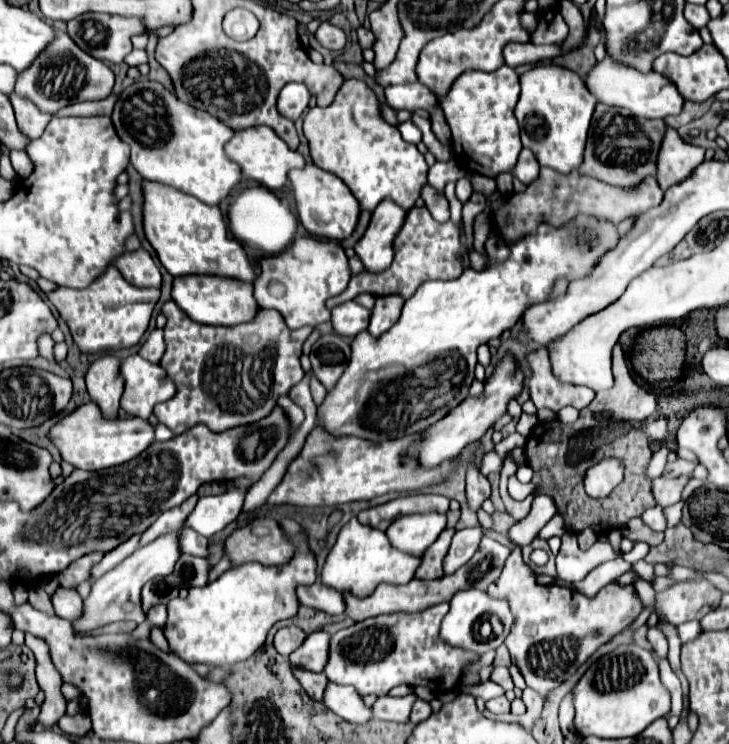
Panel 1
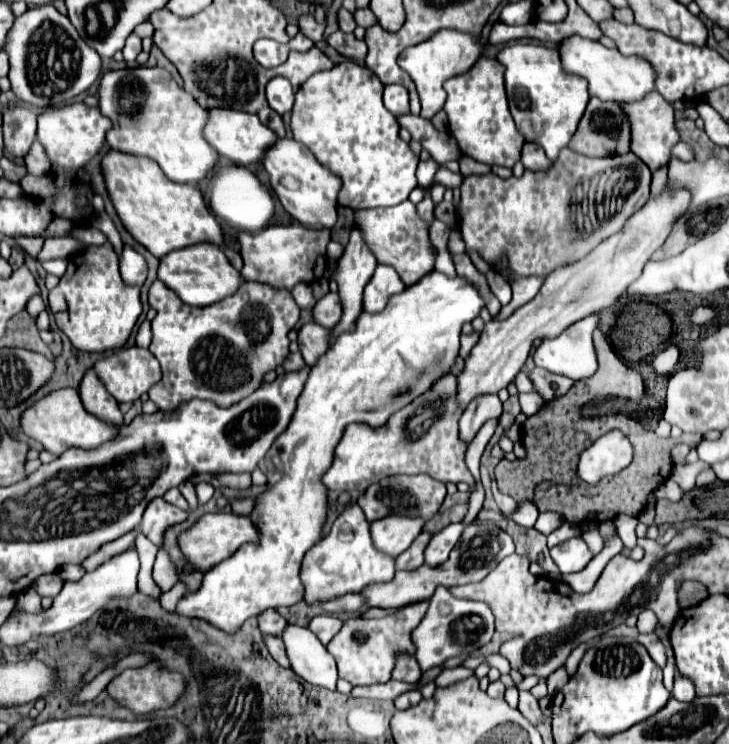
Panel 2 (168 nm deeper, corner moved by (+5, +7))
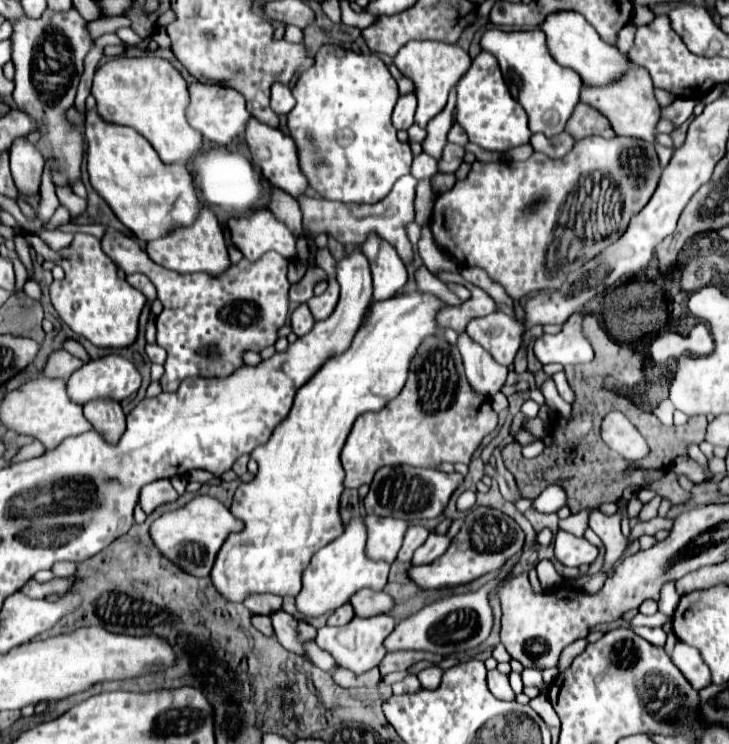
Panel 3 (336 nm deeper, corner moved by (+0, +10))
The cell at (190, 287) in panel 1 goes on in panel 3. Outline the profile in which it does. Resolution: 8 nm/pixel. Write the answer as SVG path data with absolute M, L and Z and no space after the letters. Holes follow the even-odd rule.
M201 208L201 214L199 214L199 218L193 226L173 230L169 236L159 238L155 242L149 242L147 254L155 264L165 266L165 268L179 272L179 274L207 272L209 276L217 278L225 270L229 270L229 266L231 266L231 260L229 260L229 254L227 254L227 244L225 244L225 238L223 238L223 228L219 226L215 214L209 208Z

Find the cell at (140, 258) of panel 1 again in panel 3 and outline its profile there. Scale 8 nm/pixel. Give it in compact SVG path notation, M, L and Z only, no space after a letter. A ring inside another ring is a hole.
M129 274L129 276L127 276L127 282L129 282L133 288L141 290L141 292L147 296L149 302L155 300L155 286L149 282L149 278L147 278L145 274Z

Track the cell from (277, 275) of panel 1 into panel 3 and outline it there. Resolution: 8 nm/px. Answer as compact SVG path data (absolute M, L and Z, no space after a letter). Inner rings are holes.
M269 208L257 210L249 218L231 218L229 220L231 240L241 250L241 254L257 262L265 252L279 252L287 260L297 260L297 238L293 232L275 218Z

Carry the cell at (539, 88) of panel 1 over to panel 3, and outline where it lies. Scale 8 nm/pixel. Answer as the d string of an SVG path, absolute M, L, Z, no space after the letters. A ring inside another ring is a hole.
M487 30L481 38L483 50L493 54L499 60L503 78L511 90L511 96L525 108L529 116L529 130L541 132L549 138L561 134L575 110L581 102L581 78L571 70L559 66L549 54L543 30L527 30L527 32L501 32Z

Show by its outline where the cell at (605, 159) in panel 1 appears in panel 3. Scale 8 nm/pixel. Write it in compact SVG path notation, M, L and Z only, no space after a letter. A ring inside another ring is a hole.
M579 104L567 122L565 128L575 140L587 138L587 136L603 136L603 138L613 138L613 128L609 126L609 120L593 106Z

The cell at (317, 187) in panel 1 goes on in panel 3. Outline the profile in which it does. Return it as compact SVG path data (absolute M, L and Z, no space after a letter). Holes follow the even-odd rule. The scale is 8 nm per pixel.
M251 118L249 126L247 126L247 132L245 132L245 140L249 144L253 162L261 168L263 176L269 180L271 186L287 192L295 200L299 200L299 198L303 198L307 194L309 180L305 178L305 174L301 174L301 166L297 164L297 146L295 146L295 142L293 142L291 136L283 134L279 128L265 126L259 120Z

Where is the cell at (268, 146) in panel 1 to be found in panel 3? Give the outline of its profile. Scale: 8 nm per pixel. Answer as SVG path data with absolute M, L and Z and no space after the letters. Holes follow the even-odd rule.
M193 82L193 84L189 84L189 96L191 96L191 104L187 108L187 120L207 140L211 140L213 144L219 144L219 146L229 146L237 138L243 138L245 126L249 124L251 114L245 108L245 98L239 92L235 92L231 88L223 88L219 84Z

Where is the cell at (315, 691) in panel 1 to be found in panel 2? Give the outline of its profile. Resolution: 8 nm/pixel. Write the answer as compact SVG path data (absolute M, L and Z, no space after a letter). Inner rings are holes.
M264 635L264 643L266 643L270 655L272 655L282 667L290 669L290 665L288 665L288 657L286 657L286 653L284 653L284 645L282 645L280 637L276 637L276 635Z

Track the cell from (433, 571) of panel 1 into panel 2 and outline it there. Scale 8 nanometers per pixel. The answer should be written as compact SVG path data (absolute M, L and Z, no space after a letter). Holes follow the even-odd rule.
M420 533L414 543L396 557L396 569L418 569L420 565L424 565L424 549L430 537L430 533Z

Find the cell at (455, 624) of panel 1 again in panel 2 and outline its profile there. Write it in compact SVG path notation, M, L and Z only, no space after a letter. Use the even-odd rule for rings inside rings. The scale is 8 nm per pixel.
M438 587L436 593L430 597L430 607L424 615L424 619L418 623L418 627L414 627L412 631L412 643L414 643L414 655L418 659L418 665L422 667L422 671L428 671L434 665L442 665L444 661L458 657L462 653L472 653L476 649L480 649L482 645L486 645L492 639L494 633L494 615L488 609L488 605L480 603L480 601L470 601L470 599L458 599L452 597L452 593L448 593L446 587ZM470 615L478 615L484 623L484 631L476 633L476 635L466 635L468 629L464 627L464 621Z

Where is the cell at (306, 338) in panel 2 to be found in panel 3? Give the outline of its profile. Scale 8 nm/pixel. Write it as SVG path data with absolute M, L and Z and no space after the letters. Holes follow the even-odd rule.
M301 304L293 312L293 316L291 316L291 328L293 328L293 332L297 336L305 336L305 334L309 334L309 330L313 330L313 326L315 326L315 318L311 316L309 306L307 304Z

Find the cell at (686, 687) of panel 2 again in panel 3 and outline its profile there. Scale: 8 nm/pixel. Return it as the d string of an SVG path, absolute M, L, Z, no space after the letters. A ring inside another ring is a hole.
M677 640L677 646L675 646L675 652L673 652L671 660L681 670L685 680L693 686L693 690L701 690L701 688L711 684L709 668L701 660L701 656L699 656L699 652L695 648L691 648L691 646Z

